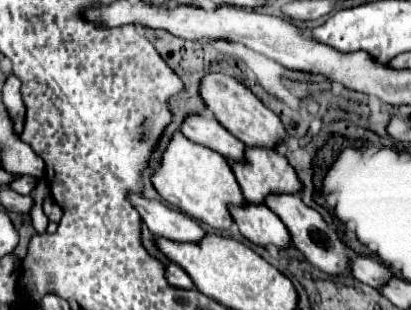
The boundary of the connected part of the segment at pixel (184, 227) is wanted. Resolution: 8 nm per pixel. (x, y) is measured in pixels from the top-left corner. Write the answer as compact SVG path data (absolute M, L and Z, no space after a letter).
M130 193L128 199L134 205L134 209L138 209L140 219L154 235L168 237L174 241L190 241L190 243L202 239L204 229L190 215L172 209L168 203L148 199L138 193Z

